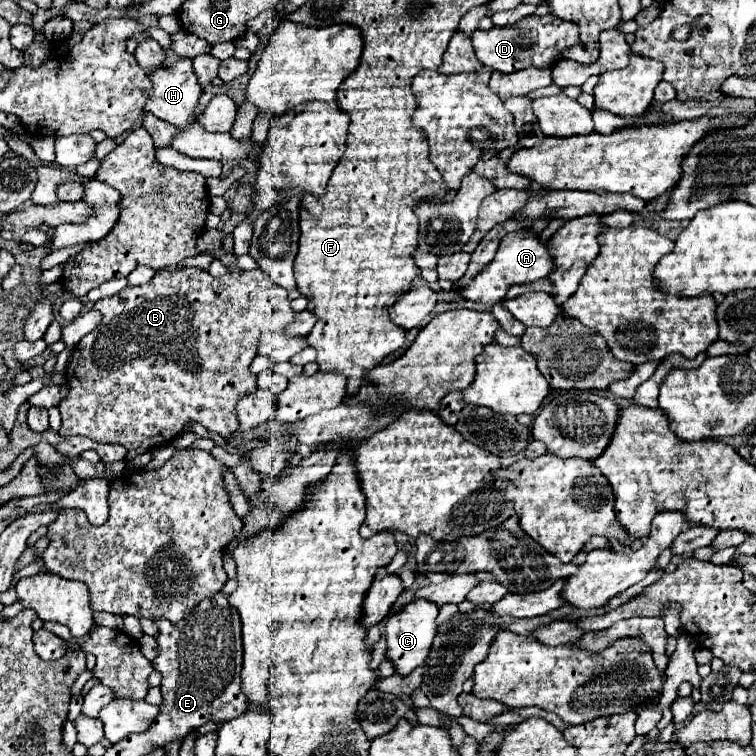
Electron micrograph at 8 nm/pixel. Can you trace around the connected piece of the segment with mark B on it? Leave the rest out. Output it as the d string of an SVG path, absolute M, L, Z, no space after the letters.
M184 267L180 271L160 271L156 273L156 277L152 281L148 281L146 285L126 285L120 293L112 295L112 297L104 297L100 301L96 301L94 309L98 309L102 313L102 323L88 333L86 337L80 339L80 343L74 347L74 355L66 367L66 385L68 385L68 397L58 405L60 415L62 415L62 429L60 429L60 437L68 439L72 435L82 435L88 437L92 441L98 443L118 443L124 445L128 451L144 447L144 449L154 449L154 447L162 447L160 445L160 435L166 441L172 441L174 437L178 437L184 427L188 423L200 423L206 429L228 437L230 433L234 433L238 429L238 415L236 415L236 403L246 395L256 391L256 375L250 373L250 363L254 361L254 357L258 355L258 339L262 333L280 333L284 331L292 321L294 321L294 311L290 307L290 299L288 299L288 291L282 289L280 285L276 285L268 273L264 273L262 269L256 271L242 271L242 273L234 273L228 271L222 277L212 277L208 271L202 269L194 269L194 267Z

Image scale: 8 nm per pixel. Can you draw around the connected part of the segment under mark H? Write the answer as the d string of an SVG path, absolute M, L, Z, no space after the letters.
M180 59L172 67L158 69L156 75L150 75L150 81L152 81L152 97L146 105L146 111L150 111L158 119L164 119L164 121L168 121L180 129L198 121L198 115L194 115L194 109L200 101L202 87L200 87L198 77L192 69L192 59Z

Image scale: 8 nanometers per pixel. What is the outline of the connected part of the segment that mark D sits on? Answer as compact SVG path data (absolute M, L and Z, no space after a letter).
M528 15L520 19L516 25L506 27L492 27L490 31L474 31L472 33L472 45L476 51L476 57L482 65L492 67L500 73L514 73L528 65L536 67L548 67L556 61L556 55L562 53L566 47L576 45L578 41L578 29L570 21L558 19L554 15Z

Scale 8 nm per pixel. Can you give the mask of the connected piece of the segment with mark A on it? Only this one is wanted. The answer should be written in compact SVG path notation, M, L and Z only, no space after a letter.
M532 231L508 233L508 237L504 237L504 241L500 243L496 257L484 269L480 269L468 285L458 289L458 293L466 301L478 301L484 305L494 305L496 301L502 301L506 297L506 291L510 285L546 279L550 273L552 273L552 257L548 255L546 243L542 243L538 239L538 233L532 233Z

